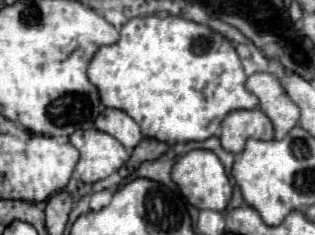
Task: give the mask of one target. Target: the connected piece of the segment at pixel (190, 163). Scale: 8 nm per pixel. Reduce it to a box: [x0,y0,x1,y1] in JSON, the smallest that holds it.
[172,149,232,211]

